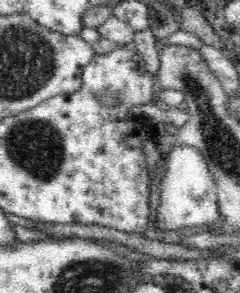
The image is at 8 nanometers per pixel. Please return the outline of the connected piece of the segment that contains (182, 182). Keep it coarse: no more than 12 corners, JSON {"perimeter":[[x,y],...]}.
{"perimeter":[[199,149],[167,153],[155,225],[206,226],[221,217]]}

